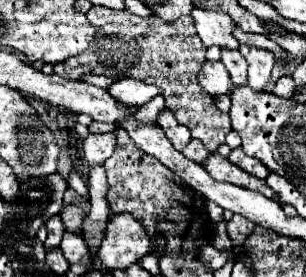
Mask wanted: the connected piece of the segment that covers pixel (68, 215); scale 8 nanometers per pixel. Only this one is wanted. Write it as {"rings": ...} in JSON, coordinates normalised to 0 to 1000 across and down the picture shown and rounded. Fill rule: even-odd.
{"rings":[[[245,733],[206,747],[199,791],[206,791],[206,812],[212,812],[219,834],[232,834],[232,841],[265,841],[265,812],[271,812],[271,798],[278,798],[278,776],[265,769],[265,755],[258,755]]]}

